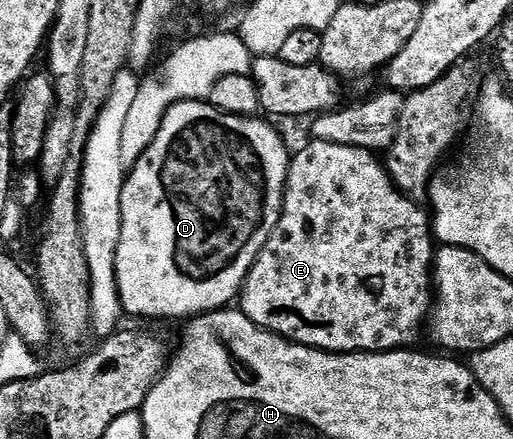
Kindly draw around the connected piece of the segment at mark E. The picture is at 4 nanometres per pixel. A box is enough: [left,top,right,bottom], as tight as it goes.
[238,140,434,354]

